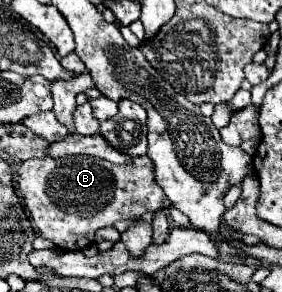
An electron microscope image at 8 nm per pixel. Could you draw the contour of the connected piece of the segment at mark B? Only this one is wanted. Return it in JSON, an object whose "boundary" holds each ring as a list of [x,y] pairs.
{"boundary":[[[73,155],[61,159],[29,159],[19,167],[19,197],[25,203],[25,209],[31,213],[33,225],[39,229],[43,239],[53,241],[63,251],[81,251],[95,243],[95,231],[101,227],[115,225],[121,219],[141,217],[145,211],[161,211],[171,207],[169,199],[161,191],[161,187],[153,179],[153,163],[151,159],[137,157],[127,165],[111,165],[105,159]]]}

